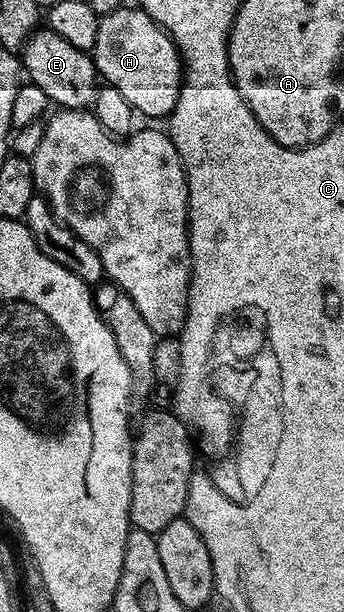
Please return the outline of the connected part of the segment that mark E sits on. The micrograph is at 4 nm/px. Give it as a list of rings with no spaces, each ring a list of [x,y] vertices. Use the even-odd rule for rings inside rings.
[[[39,27],[26,39],[26,45],[20,49],[20,64],[25,75],[26,72],[30,75],[27,76],[29,83],[40,86],[40,90],[48,94],[51,105],[62,110],[86,110],[93,105],[100,84],[91,53],[76,50],[72,42],[64,42],[64,38],[60,38],[60,34],[50,27]]]

